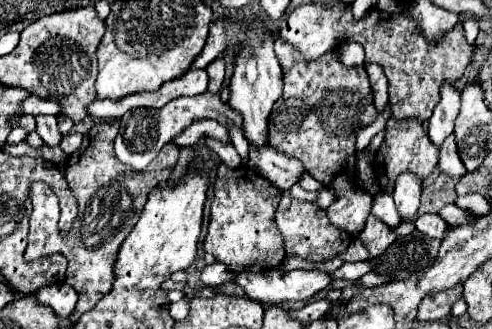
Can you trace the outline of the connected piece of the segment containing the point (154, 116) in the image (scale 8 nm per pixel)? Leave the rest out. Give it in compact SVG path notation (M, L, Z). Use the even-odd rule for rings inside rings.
M207 91L207 93L197 95L197 97L177 97L177 99L169 101L167 105L163 105L161 109L143 109L141 107L141 109L135 109L135 111L127 111L127 115L121 117L119 133L115 137L117 159L125 165L135 167L135 169L143 169L143 167L147 167L147 163L151 163L157 157L157 153L161 151L161 147L165 143L169 143L185 127L189 127L193 123L193 119L201 119L201 117L217 119L225 127L229 123L243 127L237 111L233 111L229 105L223 105L219 95L213 95L213 93Z

